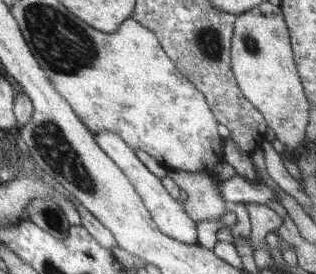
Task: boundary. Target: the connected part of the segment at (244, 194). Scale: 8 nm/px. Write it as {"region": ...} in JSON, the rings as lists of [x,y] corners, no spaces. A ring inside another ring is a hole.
{"region":[[[237,174],[229,180],[221,181],[218,188],[230,206],[235,203],[260,203],[267,206],[270,201],[278,201],[275,192],[264,183],[250,182]]]}

